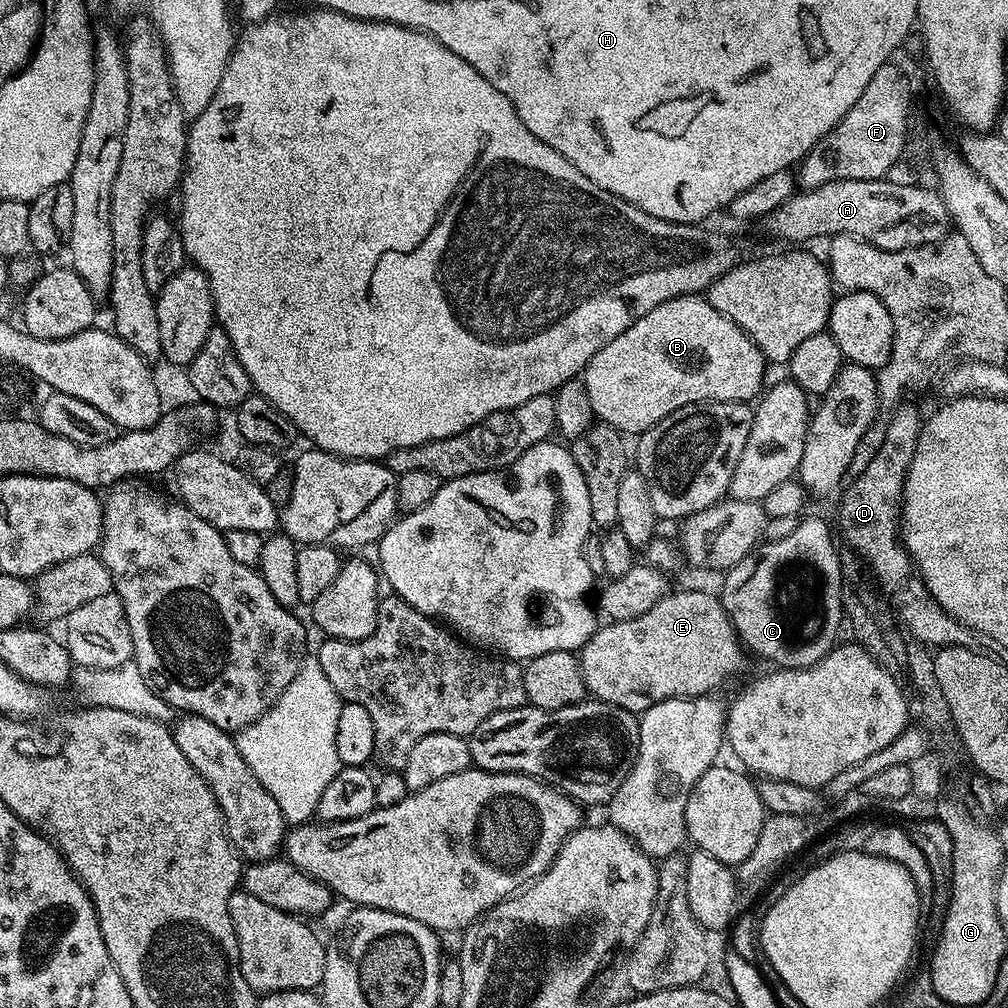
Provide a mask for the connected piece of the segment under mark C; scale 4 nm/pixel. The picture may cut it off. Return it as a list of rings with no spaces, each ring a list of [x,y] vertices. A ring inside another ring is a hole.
[[[805,515],[787,538],[761,543],[727,572],[718,590],[720,603],[731,618],[737,639],[749,652],[772,660],[780,668],[802,669],[814,665],[835,647],[843,611],[843,572],[840,554],[832,542],[830,528],[818,516]]]

